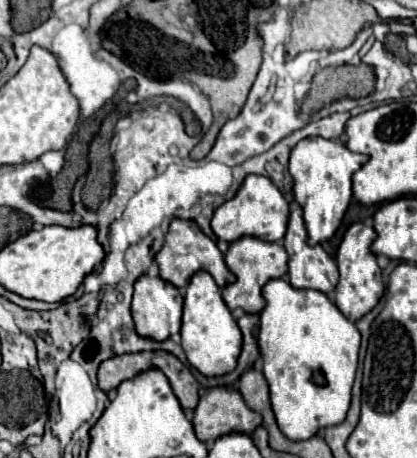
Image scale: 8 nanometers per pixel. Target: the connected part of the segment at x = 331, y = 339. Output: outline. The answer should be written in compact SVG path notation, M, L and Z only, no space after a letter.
M284 279L262 287L266 307L260 313L258 347L276 423L290 441L306 441L318 431L340 425L350 407L358 365L360 333L320 291L294 289Z

